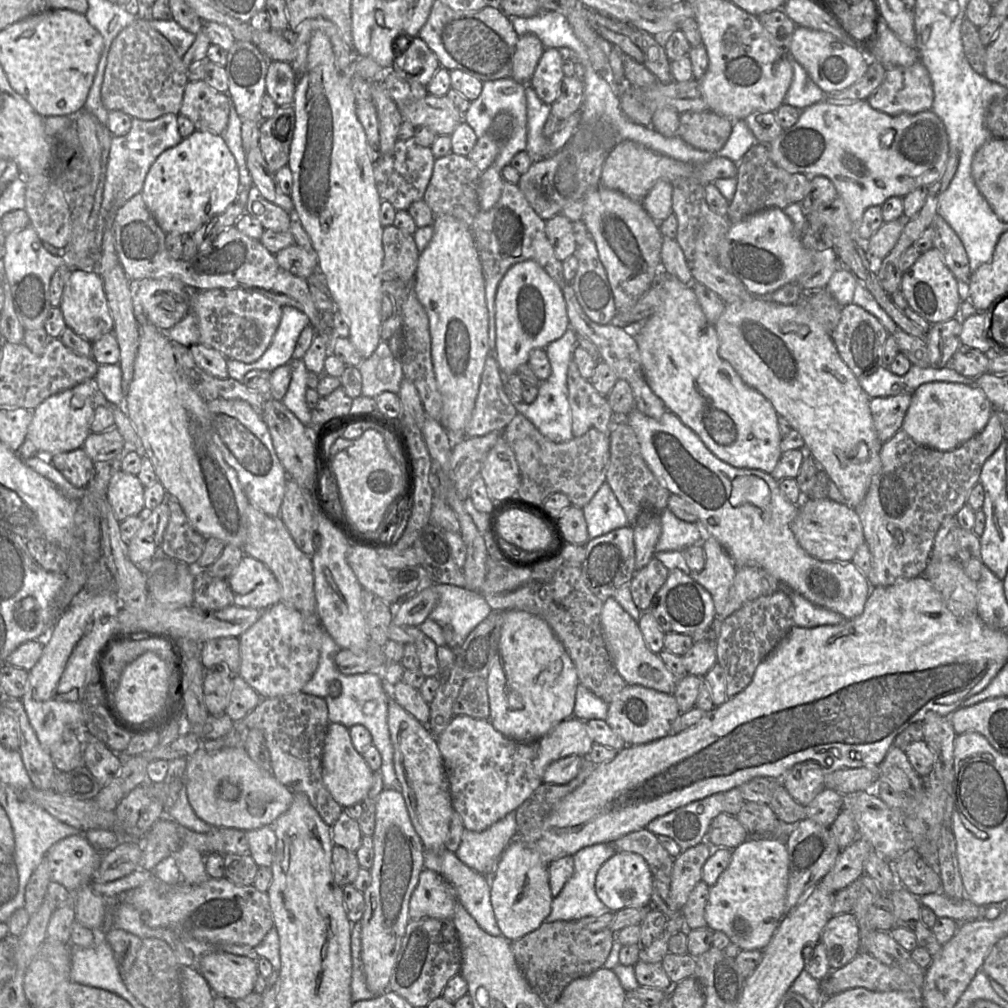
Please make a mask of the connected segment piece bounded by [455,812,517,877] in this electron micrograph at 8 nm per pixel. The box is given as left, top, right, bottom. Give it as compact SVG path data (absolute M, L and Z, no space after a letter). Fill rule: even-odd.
M515 812L507 814L487 829L476 832L465 829L457 857L473 870L490 877L506 847L517 839Z

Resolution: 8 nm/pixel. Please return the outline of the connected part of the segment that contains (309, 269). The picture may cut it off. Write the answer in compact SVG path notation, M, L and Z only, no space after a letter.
M295 244L278 251L275 258L284 270L304 279L319 271L317 253Z

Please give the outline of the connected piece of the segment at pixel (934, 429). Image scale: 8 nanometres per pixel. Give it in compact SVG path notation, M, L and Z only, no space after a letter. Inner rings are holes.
M931 382L921 385L912 395L902 430L916 443L938 451L952 451L980 433L995 409L976 385Z

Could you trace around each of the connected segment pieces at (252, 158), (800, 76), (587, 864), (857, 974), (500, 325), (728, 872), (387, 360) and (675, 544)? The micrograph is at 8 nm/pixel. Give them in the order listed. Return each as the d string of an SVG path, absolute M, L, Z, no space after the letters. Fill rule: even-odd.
M259 146L246 152L246 163L253 185L259 189L268 201L280 206L292 215L294 210L293 201L289 195L284 194L281 190L275 173L268 168Z
M786 54L792 68L793 79L785 95L784 103L803 110L826 98L825 92L810 78L803 66L791 55Z
M600 843L588 846L574 854L574 871L570 879L565 883L561 892L553 897L551 912L546 917L547 922L559 920L579 920L587 916L599 916L610 911L598 898L595 892L595 879L601 866L617 853L611 843Z
M859 952L843 967L831 970L821 982L824 997L831 997L853 988L876 992L901 991L922 1003L923 987L917 987L900 968L887 966L867 952Z
M534 260L511 266L501 279L495 298L495 358L502 372L515 374L529 354L561 338L570 326L562 288Z
M748 837L732 850L728 867L709 888L705 920L713 931L723 932L742 951L763 950L771 941L779 923L786 915L789 856L785 842L776 837Z
M381 341L368 359L358 366L362 376L362 395L375 398L383 392L399 393L404 379L402 364L391 351L388 341Z
M668 508L661 512L661 534L655 552L682 551L683 549L703 542L704 533L697 523L677 518Z

